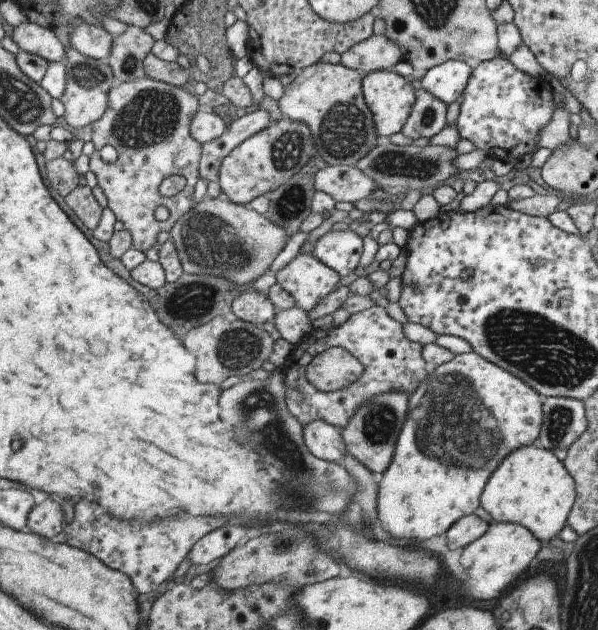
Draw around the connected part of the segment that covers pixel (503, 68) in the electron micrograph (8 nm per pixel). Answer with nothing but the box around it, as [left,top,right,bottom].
[456,55,555,163]

